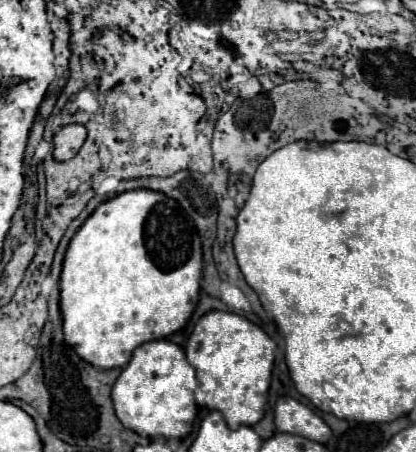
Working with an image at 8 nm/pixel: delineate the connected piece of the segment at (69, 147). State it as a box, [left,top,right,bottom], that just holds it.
[53,125,87,161]

